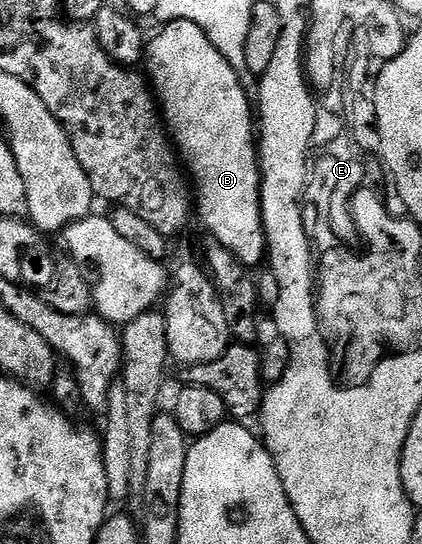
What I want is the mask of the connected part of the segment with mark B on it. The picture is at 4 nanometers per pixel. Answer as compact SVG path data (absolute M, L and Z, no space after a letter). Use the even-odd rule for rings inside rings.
M169 22L159 29L160 34L153 38L151 35L146 42L146 74L170 141L194 183L194 206L198 218L200 214L215 242L234 252L243 266L256 268L260 261L265 261L268 241L260 207L260 156L258 134L254 129L254 106L248 103L251 102L250 95L240 83L240 75L226 64L226 56L210 44L198 24Z

